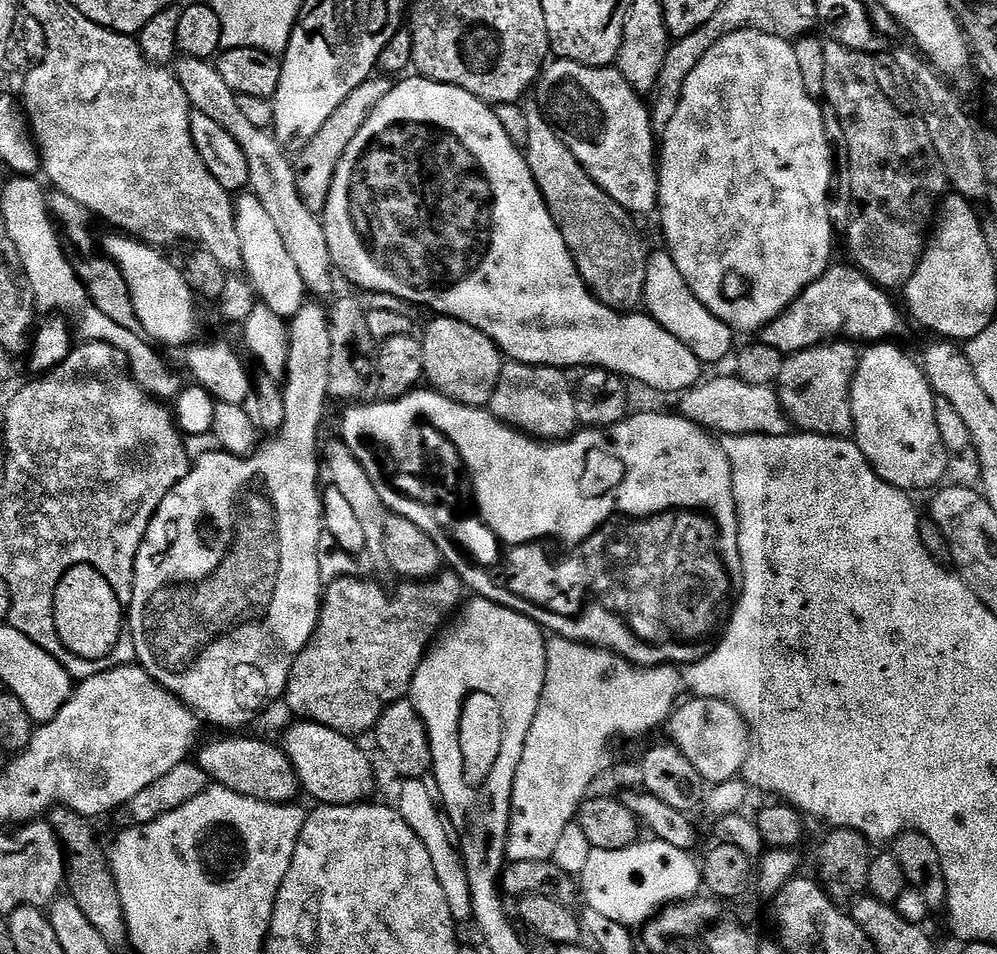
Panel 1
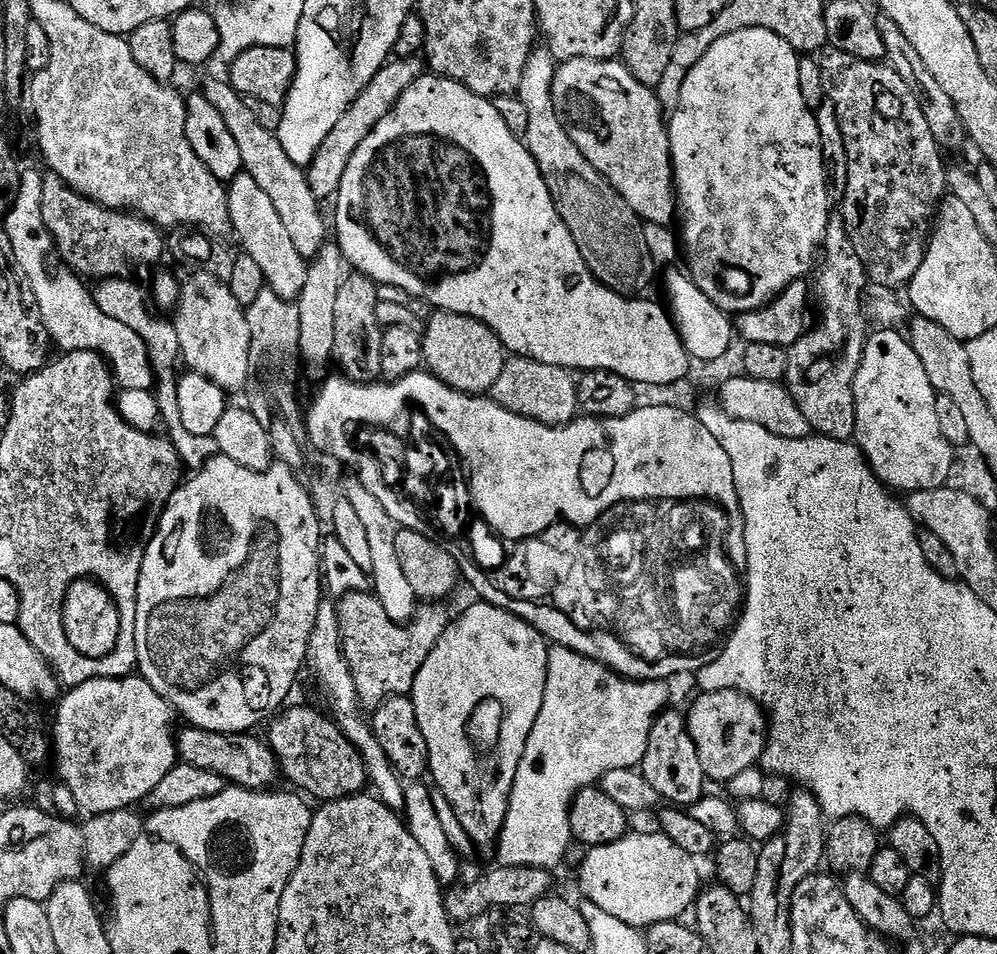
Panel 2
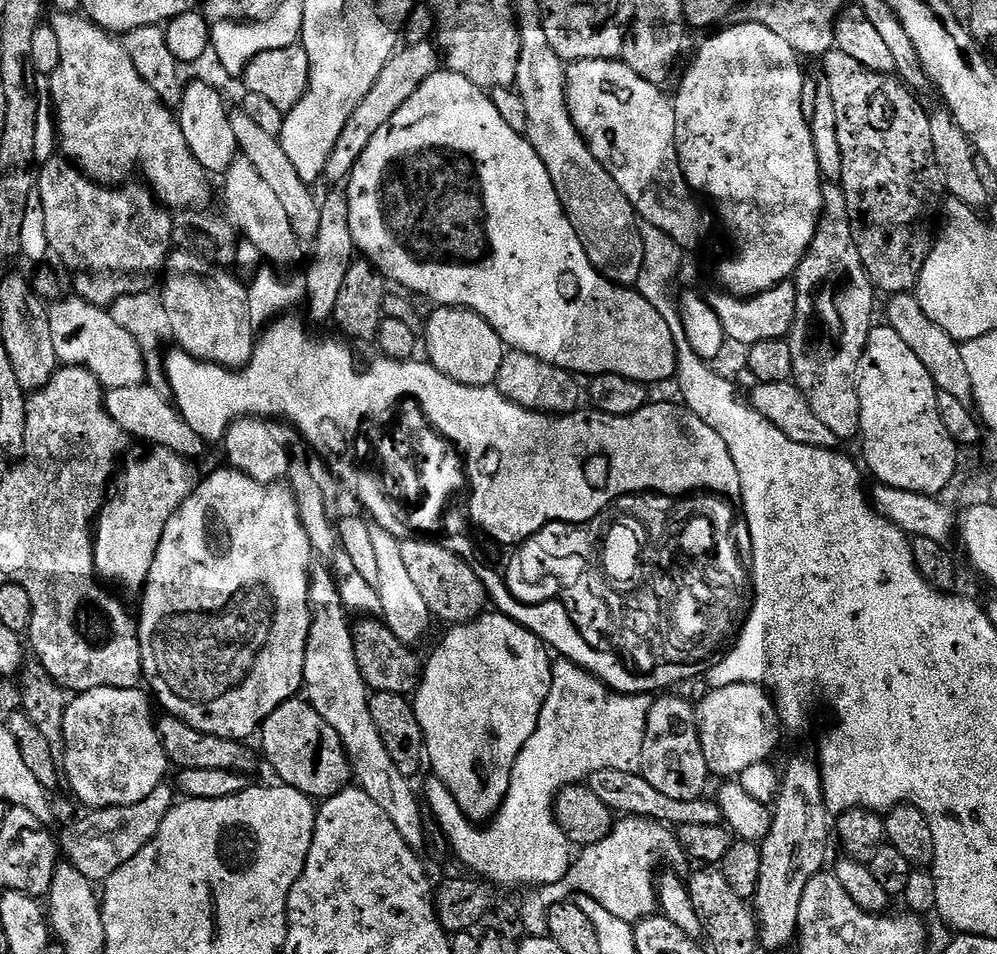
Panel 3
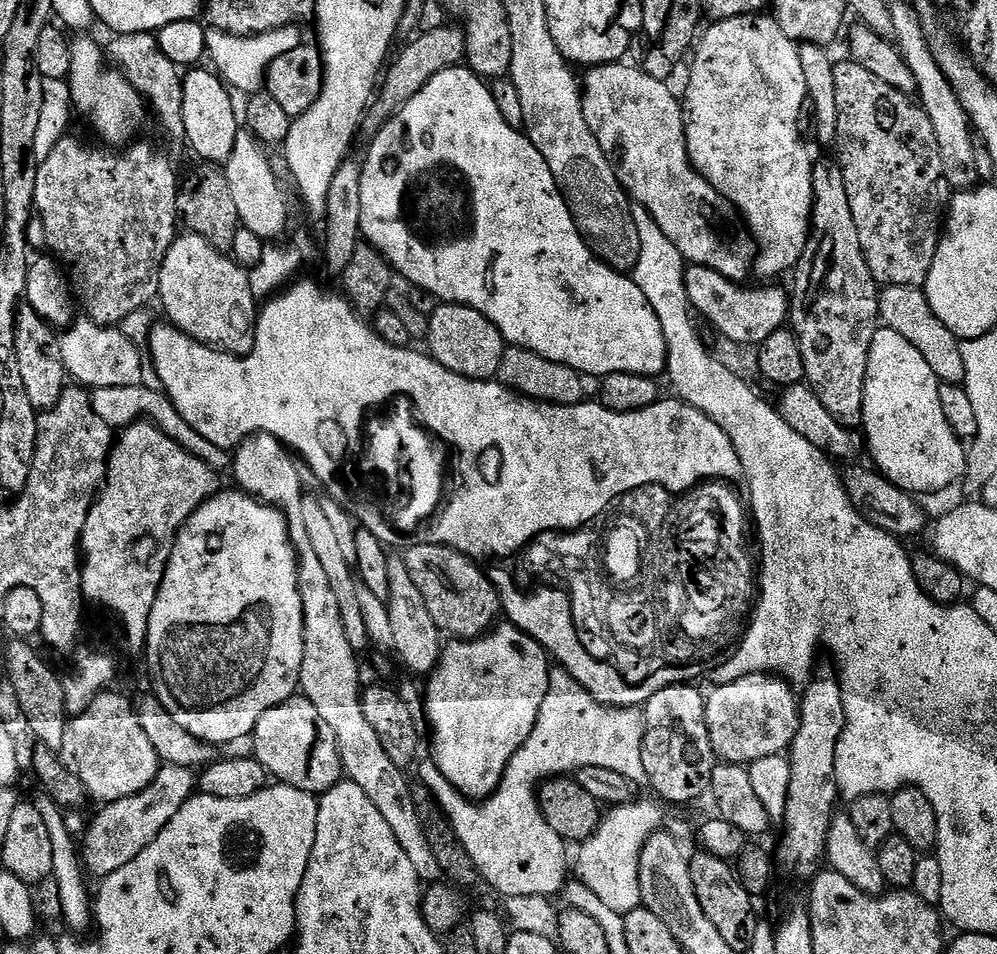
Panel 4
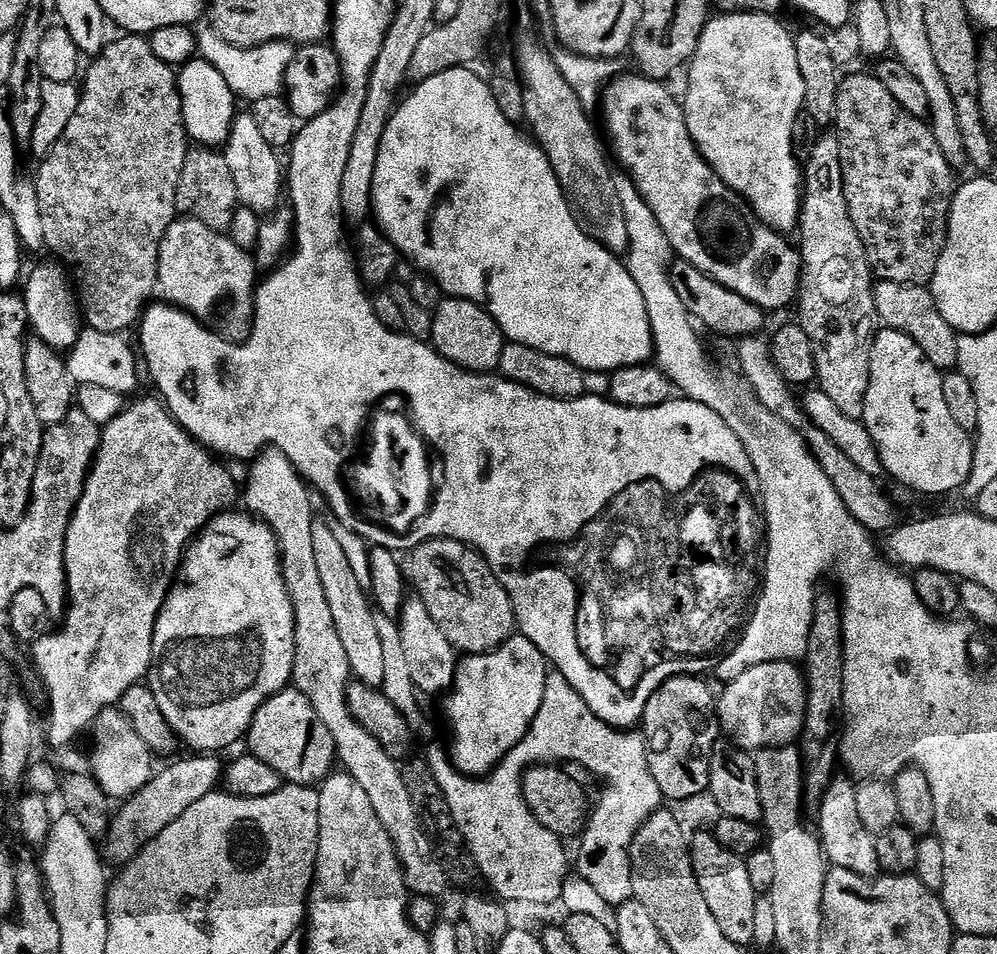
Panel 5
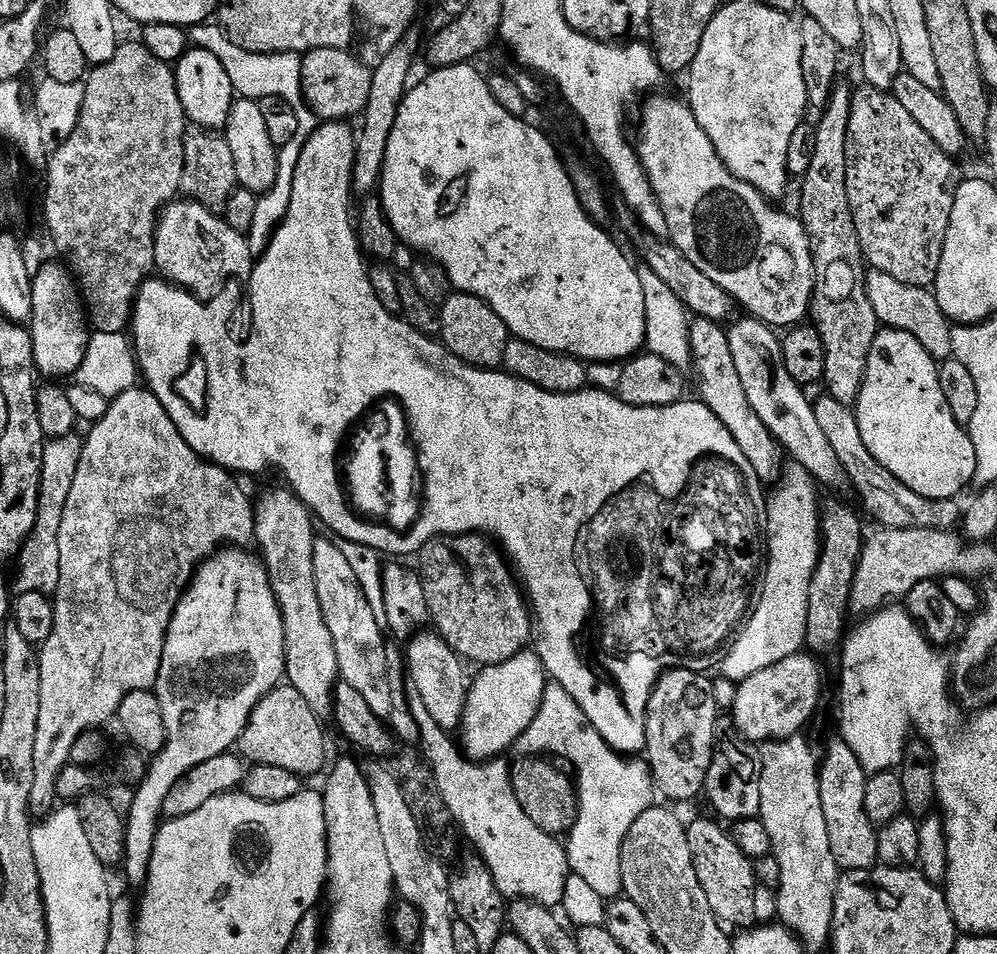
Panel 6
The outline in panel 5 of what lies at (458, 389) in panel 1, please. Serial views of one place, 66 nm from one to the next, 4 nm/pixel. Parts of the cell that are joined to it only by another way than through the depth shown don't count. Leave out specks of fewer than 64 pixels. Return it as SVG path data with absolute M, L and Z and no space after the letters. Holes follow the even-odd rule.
M445 298L440 301L432 317L432 339L436 353L454 362L468 372L492 374L500 367L502 350L506 343L504 332L494 318L473 300Z

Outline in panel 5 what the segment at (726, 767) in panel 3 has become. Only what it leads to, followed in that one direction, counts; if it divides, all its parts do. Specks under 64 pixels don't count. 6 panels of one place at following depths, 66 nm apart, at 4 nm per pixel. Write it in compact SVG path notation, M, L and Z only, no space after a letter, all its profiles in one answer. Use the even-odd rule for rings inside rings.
M793 661L759 664L727 681L723 687L724 693L718 696L716 718L721 733L728 735L735 747L755 754L764 748L786 748L799 741L806 718L808 682Z

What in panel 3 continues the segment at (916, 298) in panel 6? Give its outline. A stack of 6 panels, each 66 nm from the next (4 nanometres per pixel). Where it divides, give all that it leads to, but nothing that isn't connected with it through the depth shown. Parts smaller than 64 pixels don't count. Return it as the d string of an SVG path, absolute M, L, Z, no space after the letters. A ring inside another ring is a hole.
M898 292L887 297L888 300L888 320L887 327L894 329L898 338L918 354L918 362L926 366L926 374L935 382L939 391L958 398L965 406L972 404L972 387L970 386L970 374L966 371L966 361L962 359L960 344L942 330L942 326L934 326L930 318L926 318L926 313L922 311L922 306L918 306L915 295L912 292Z

